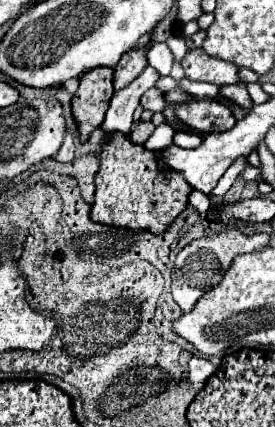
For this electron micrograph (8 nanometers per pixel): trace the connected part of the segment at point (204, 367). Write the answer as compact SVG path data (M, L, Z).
M192 357L188 361L188 375L186 375L186 379L188 379L190 385L196 385L196 389L200 389L206 383L206 379L212 373L216 373L216 369L218 367L212 365L208 359L204 359L204 357Z

